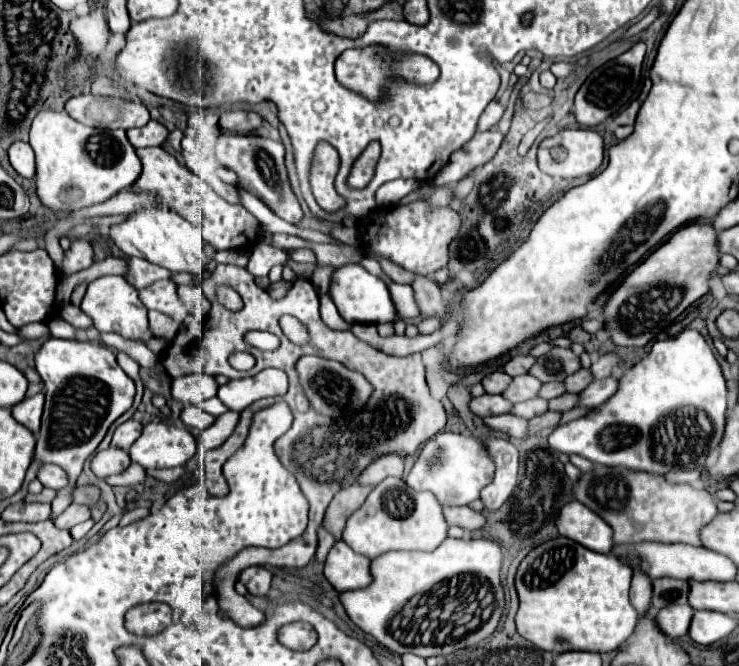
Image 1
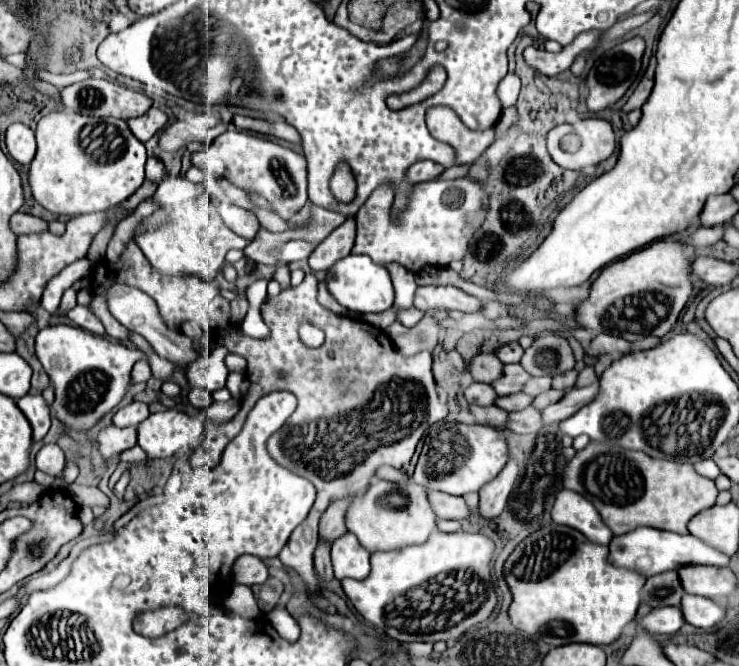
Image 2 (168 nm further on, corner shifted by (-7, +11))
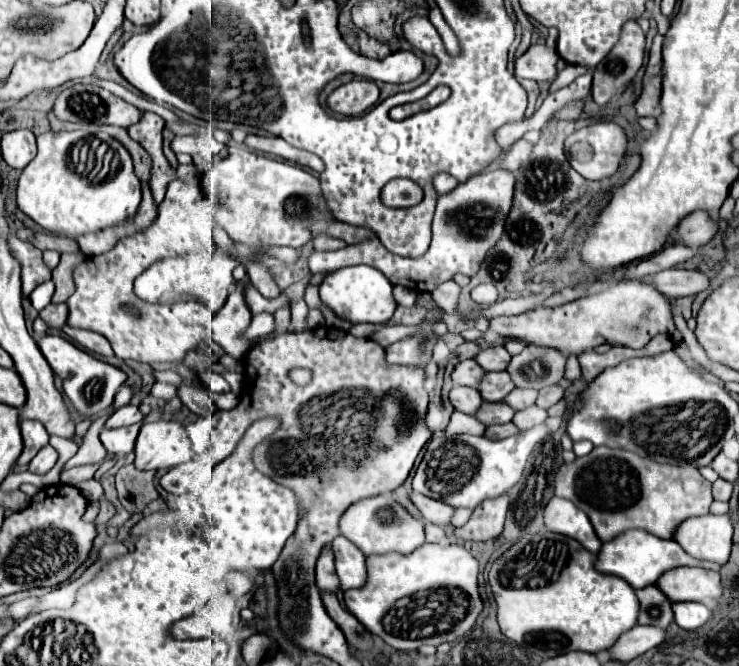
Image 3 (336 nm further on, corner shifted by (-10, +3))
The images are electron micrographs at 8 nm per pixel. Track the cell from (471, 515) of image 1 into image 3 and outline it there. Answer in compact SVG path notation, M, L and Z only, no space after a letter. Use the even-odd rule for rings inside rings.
M412 493L410 499L414 501L414 505L420 509L422 517L430 523L436 523L436 525L450 525L450 519L454 515L454 507L442 503L442 501L434 501L426 495L420 495L420 493Z

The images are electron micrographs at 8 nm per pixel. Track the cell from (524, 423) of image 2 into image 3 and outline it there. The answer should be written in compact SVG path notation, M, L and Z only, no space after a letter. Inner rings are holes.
M504 423L504 425L490 425L484 433L484 437L488 439L506 439L518 433L518 427L514 423Z

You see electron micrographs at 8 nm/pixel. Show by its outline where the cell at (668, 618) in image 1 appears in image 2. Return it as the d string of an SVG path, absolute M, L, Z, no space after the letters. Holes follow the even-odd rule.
M663 607L663 609L651 609L645 617L637 621L639 627L649 631L651 635L673 635L683 625L683 615L679 607Z

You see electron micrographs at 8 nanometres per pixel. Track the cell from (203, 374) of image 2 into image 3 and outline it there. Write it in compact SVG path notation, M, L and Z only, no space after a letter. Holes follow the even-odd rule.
M206 369L204 373L200 373L200 379L202 379L204 385L208 385L208 389L212 393L226 393L226 391L230 391L230 385L226 383L226 379L220 373L212 371L212 369Z

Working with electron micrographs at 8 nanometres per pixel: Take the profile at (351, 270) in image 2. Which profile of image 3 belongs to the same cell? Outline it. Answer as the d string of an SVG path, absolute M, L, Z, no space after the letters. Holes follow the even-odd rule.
M368 265L342 267L330 273L320 285L320 299L340 319L350 321L350 323L388 323L396 309L392 283L384 277L384 273Z

